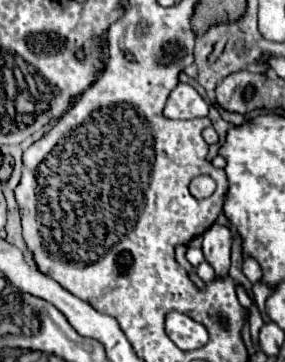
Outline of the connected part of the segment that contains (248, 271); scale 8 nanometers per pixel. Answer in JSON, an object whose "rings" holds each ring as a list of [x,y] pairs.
{"rings":[[[246,258],[242,270],[244,270],[246,278],[248,278],[252,284],[256,284],[256,282],[260,280],[260,276],[262,276],[262,270],[260,270],[260,266],[258,266],[258,262],[256,262],[254,258]]]}

